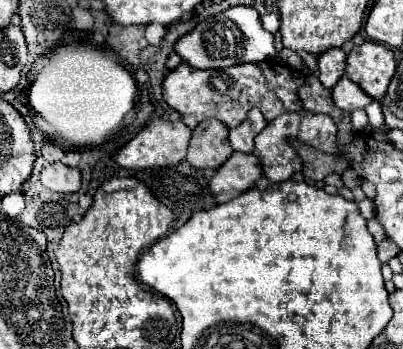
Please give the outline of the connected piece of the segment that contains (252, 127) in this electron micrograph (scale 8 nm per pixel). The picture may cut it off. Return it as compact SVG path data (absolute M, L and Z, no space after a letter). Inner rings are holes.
M252 107L248 111L248 117L234 129L230 129L230 145L234 151L240 153L252 153L254 151L254 137L268 125L268 121L262 117L260 109Z

